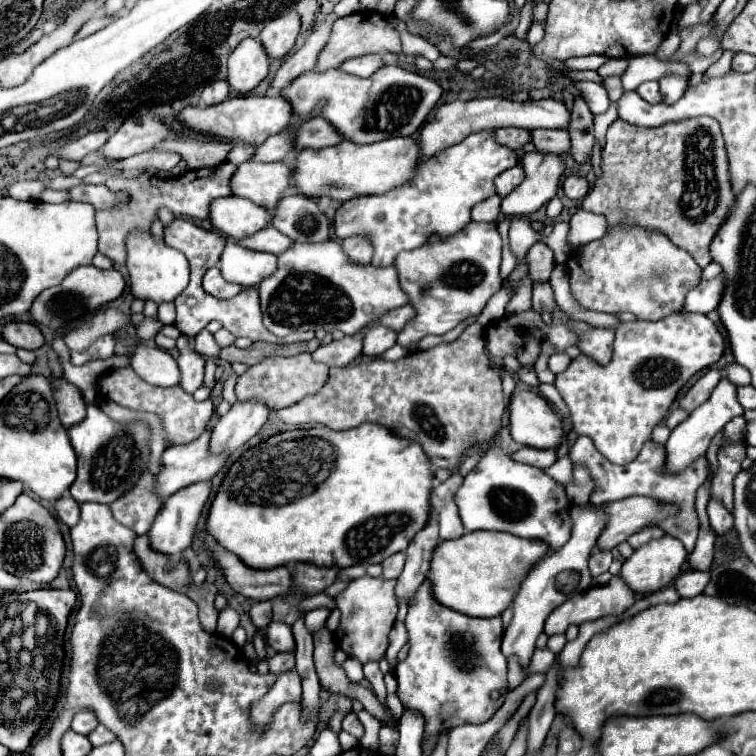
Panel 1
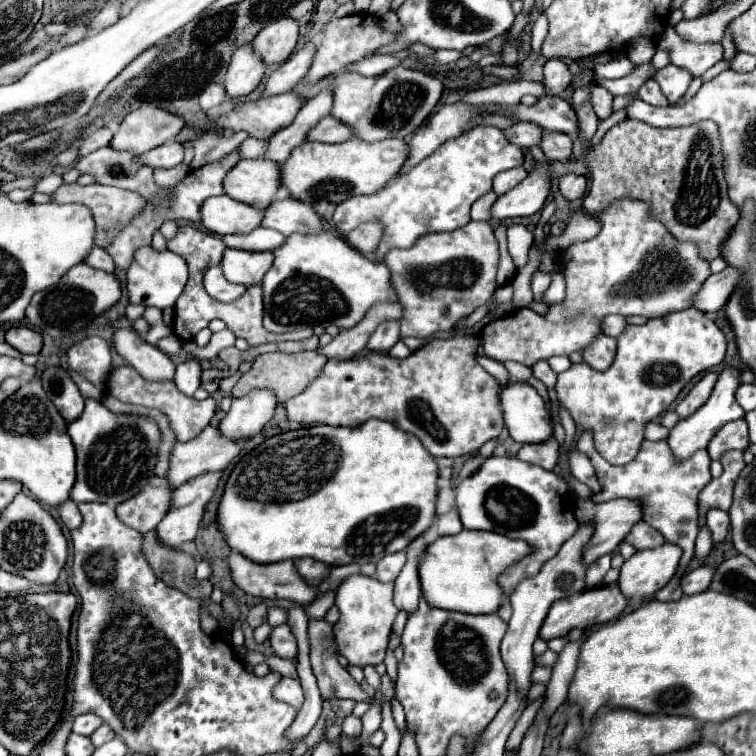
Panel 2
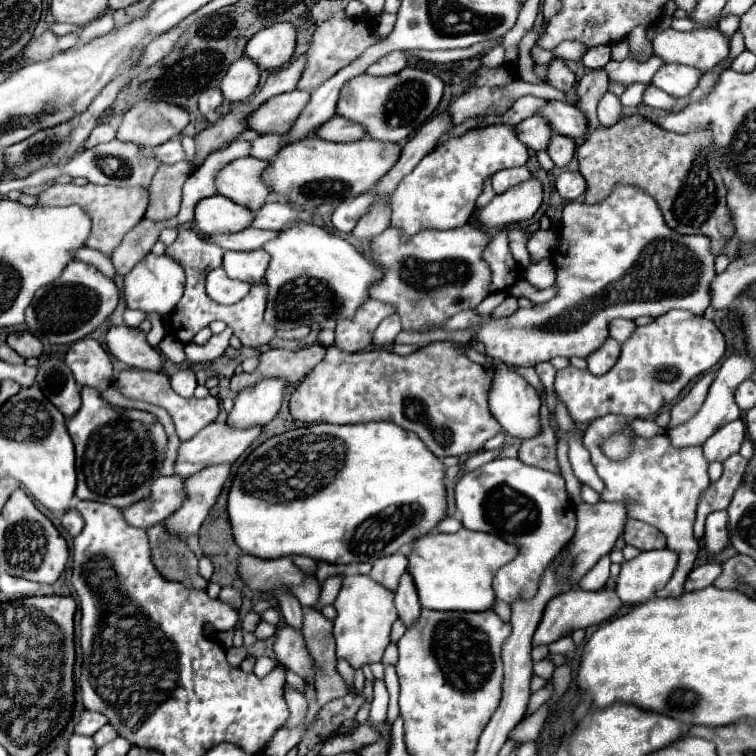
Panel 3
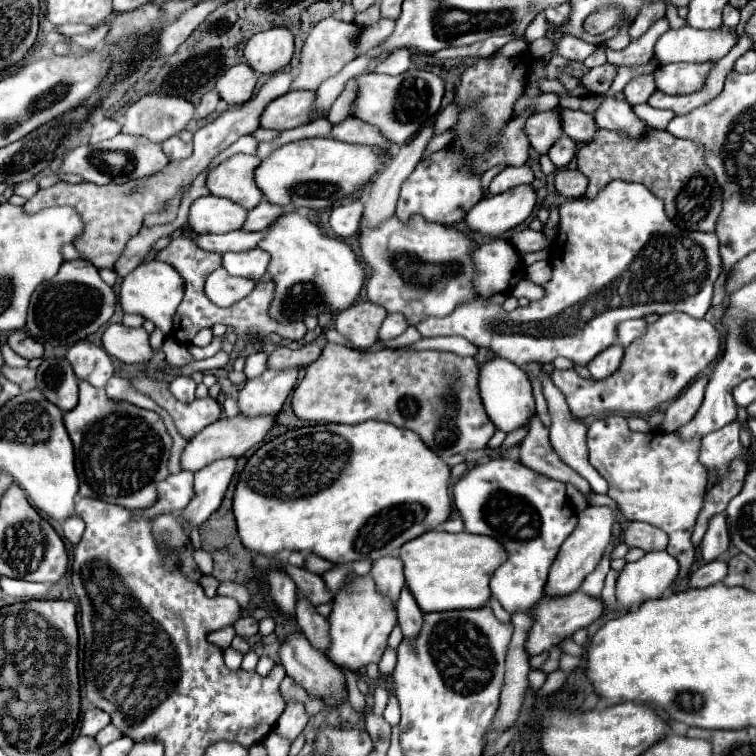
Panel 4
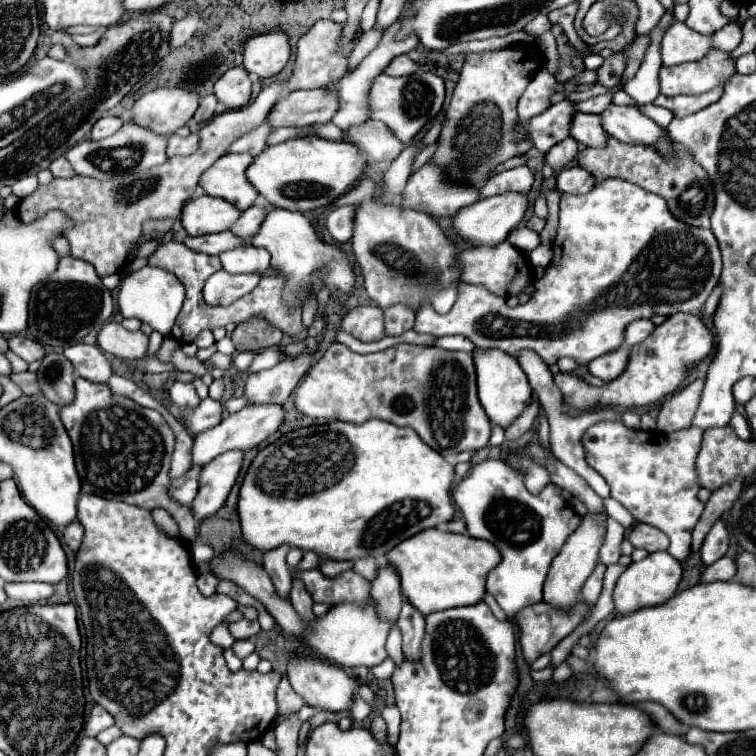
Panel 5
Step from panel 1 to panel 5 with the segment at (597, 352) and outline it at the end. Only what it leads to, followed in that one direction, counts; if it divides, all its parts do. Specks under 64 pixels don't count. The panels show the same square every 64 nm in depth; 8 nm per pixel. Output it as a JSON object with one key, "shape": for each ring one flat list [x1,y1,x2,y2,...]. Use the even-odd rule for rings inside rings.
{"shape":[[620,346,616,352,610,352,592,360,588,364,588,370,590,374,602,378,604,382,610,382,610,380,616,380,626,370,626,364,628,364,628,350]]}

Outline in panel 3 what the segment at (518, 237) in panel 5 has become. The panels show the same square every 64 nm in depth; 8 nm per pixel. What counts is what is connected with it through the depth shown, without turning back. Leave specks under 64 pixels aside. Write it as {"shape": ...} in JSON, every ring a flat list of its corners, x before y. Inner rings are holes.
{"shape":[[538,230,538,232,528,232,528,242,526,248,532,256,532,262,538,262,540,258,548,258,552,248,560,242,556,232,552,230]]}

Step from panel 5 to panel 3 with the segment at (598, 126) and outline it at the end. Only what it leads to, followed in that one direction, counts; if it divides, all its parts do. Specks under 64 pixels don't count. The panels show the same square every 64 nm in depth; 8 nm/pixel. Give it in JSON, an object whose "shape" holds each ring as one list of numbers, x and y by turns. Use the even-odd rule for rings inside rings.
{"shape":[[550,100,548,106,538,114,542,114,550,122,556,134,562,134,574,140,584,138,588,134,588,120,584,118,584,112,580,112,576,106]]}

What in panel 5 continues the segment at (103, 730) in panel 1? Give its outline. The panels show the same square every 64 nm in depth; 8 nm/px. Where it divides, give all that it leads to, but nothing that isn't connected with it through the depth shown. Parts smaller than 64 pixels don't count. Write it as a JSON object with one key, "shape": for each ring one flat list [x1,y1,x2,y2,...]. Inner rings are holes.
{"shape":[[110,726,110,728,106,728,104,732,100,732,100,734,96,736,96,740,98,740,98,742,102,742,102,744,106,746,106,744,110,744,112,740,120,738,120,736,122,736,122,730,120,730,118,726]]}

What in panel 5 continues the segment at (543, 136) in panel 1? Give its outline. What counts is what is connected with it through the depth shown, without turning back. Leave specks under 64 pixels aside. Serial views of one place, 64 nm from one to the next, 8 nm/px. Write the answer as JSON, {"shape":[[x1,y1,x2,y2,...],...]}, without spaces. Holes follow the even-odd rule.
{"shape":[[566,138,560,144,550,148,550,152,546,154,546,162,552,166,552,170,558,172,558,170,566,168,578,156,578,148,580,146,578,146,578,142,574,138],[554,166,558,166,558,168,554,168]]}

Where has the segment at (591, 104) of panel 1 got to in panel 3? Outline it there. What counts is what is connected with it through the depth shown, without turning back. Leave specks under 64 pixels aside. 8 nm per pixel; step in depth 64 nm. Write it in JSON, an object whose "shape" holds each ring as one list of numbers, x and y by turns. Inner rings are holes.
{"shape":[[606,92,598,104,598,122,602,126,614,126,616,122,624,120,626,116,622,114,624,106,618,100,618,96,614,96,612,92]]}

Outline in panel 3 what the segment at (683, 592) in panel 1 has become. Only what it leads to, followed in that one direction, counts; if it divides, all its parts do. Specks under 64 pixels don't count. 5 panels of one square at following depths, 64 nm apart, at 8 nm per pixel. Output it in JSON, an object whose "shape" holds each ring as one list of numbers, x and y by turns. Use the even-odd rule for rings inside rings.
{"shape":[[708,562,708,564,694,568,686,578,684,590,692,592,692,590,702,590,702,588,710,586,720,576,720,570,722,570,722,566,716,564,716,562]]}

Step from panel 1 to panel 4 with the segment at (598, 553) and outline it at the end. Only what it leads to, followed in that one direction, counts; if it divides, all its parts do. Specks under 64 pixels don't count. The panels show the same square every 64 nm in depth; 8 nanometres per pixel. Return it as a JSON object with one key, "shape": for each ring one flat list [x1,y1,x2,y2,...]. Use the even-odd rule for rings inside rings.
{"shape":[[602,558,602,560,598,562,596,570,594,570,592,574,588,574,588,576,586,576,586,580,582,582,580,592,588,594,588,596,592,596,592,598,598,598,598,596,600,596,600,592,602,592,604,578,606,578,608,570,610,570,610,560,608,560,608,558]]}

